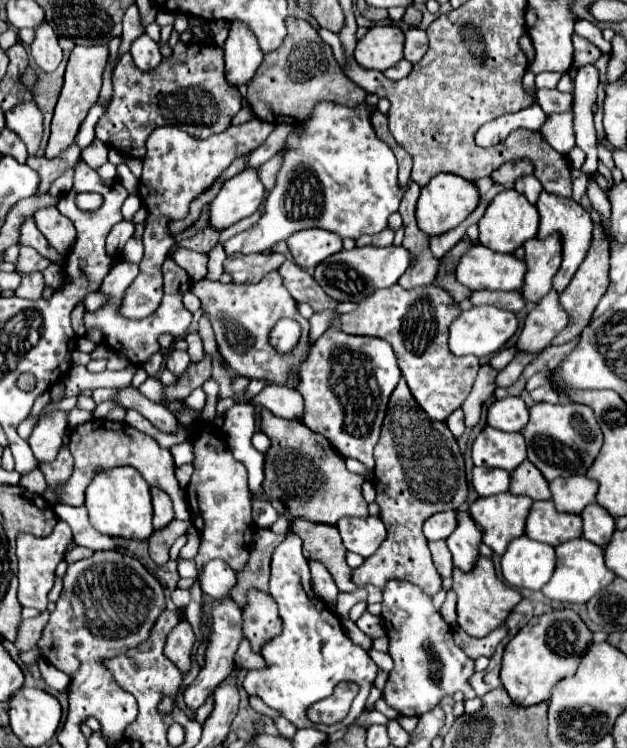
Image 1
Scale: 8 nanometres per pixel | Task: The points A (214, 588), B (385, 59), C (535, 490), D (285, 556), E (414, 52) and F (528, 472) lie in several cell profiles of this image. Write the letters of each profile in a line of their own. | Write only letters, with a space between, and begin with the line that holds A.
A
B
C F
D
E

